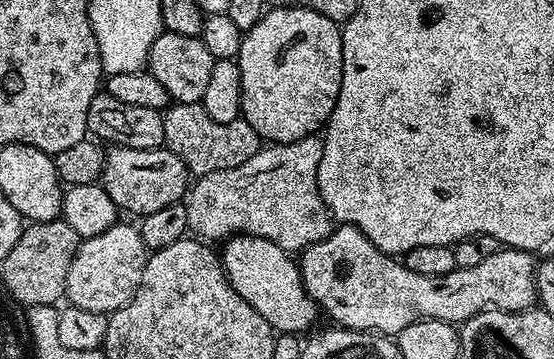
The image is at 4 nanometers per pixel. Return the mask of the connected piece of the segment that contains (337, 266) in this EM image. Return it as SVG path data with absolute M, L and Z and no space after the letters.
M337 225L326 240L308 246L299 255L298 265L304 287L317 307L333 318L337 327L346 330L366 330L370 334L398 336L402 328L418 320L442 320L463 324L470 316L483 310L530 310L537 305L536 267L533 255L526 250L501 248L482 260L475 268L457 268L446 276L422 276L410 272L399 257L383 254L356 226Z

